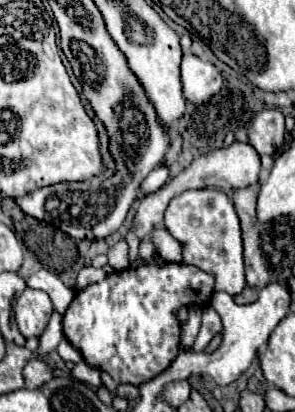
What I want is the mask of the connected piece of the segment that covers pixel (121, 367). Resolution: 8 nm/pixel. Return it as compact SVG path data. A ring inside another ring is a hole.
M184 263L143 264L135 269L115 271L103 281L93 283L91 287L85 287L81 293L75 295L71 307L63 315L63 333L69 343L81 351L83 359L89 365L107 371L117 383L141 385L165 371L179 353L179 307L209 305L209 299L213 295L213 283L215 281L211 275Z

